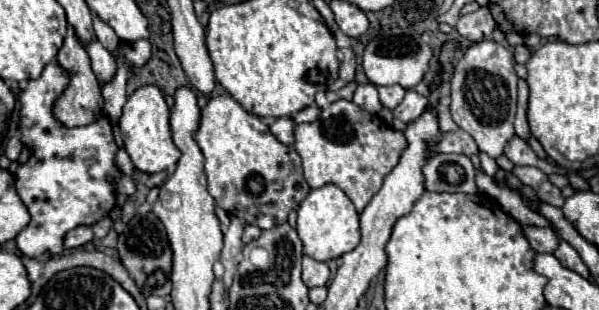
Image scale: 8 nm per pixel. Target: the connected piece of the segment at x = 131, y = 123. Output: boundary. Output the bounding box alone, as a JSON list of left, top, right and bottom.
[119,84,181,174]

